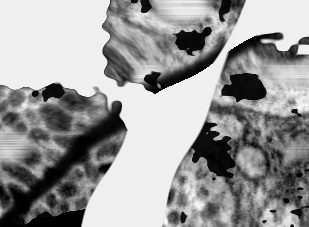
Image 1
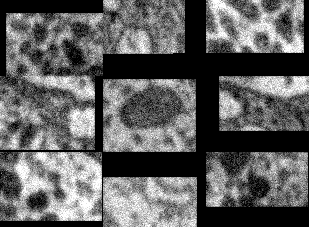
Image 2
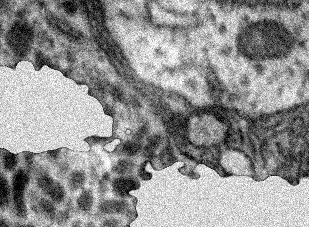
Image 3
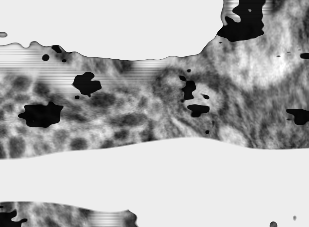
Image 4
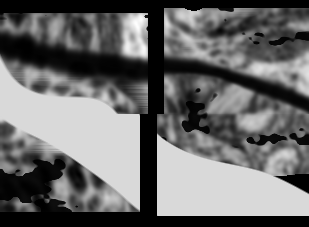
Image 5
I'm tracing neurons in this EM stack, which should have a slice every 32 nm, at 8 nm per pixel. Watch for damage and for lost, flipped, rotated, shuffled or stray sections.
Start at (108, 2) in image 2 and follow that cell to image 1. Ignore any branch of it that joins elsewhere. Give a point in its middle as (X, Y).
(249, 158)

